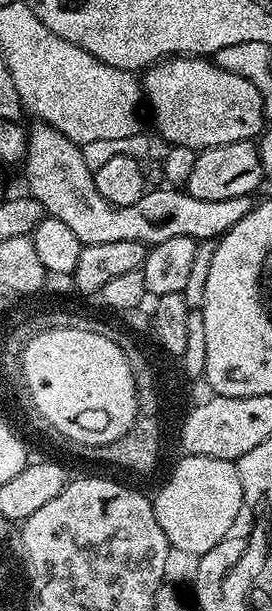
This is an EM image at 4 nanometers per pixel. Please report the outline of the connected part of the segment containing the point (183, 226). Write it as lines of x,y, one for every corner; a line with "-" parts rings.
40,122
34,123
29,128
29,145
27,154
23,161
25,168
25,180
29,183
27,188
28,195
41,203
42,209
50,217
59,219
64,225
68,226
72,233
79,238
79,242
84,245
98,246
107,242
143,242
147,246
167,242
167,238
191,238
198,242
202,240
216,241
218,238
230,232
235,225
255,206
255,200
252,195
236,196
235,198
219,198
218,200
208,200
207,198
195,198
188,190
182,190
177,186
164,186
165,188
150,187
139,198
139,202
134,202
132,206
126,208
116,208
99,190
95,190
95,178
93,177
94,169
89,168
85,161
82,145
71,142
59,130
55,130
49,124

